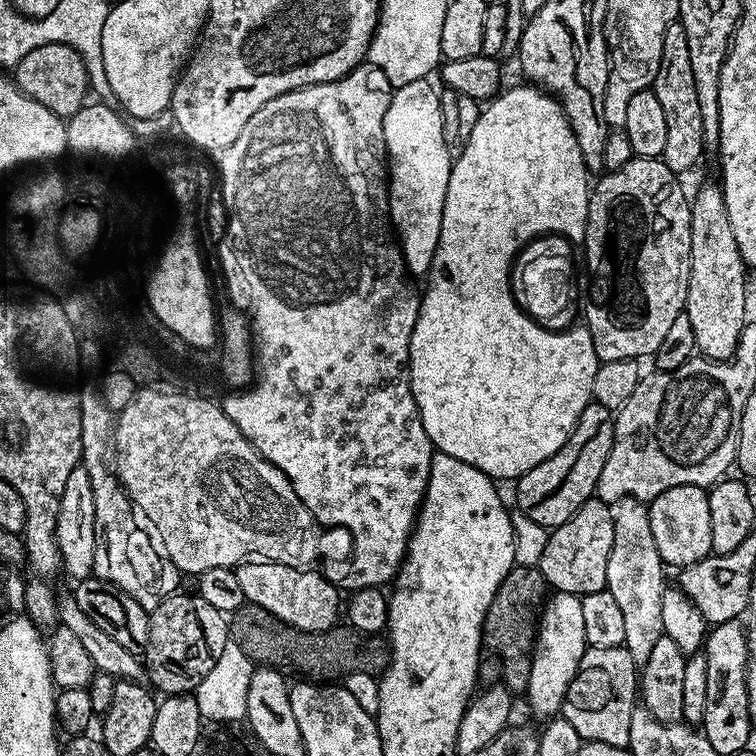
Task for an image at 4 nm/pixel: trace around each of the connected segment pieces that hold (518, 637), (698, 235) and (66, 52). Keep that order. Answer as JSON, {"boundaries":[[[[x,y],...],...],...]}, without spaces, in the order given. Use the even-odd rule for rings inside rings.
{"boundaries":[[[[513,566],[506,574],[502,586],[498,586],[494,602],[490,602],[490,610],[484,619],[483,647],[487,651],[489,648],[500,659],[500,668],[504,671],[502,683],[513,694],[524,694],[528,691],[532,653],[536,651],[536,634],[549,596],[550,589],[539,567]]],[[[719,183],[704,184],[695,193],[690,196],[690,203],[692,206],[692,217],[690,218],[690,282],[688,283],[688,303],[686,305],[686,314],[690,318],[690,322],[694,326],[694,338],[696,339],[696,350],[699,355],[703,356],[705,360],[731,360],[736,355],[736,347],[740,345],[740,335],[746,323],[748,308],[748,296],[744,293],[744,284],[740,279],[744,276],[746,265],[742,254],[738,250],[738,242],[734,242],[734,229],[730,227],[730,218],[726,214],[726,202],[724,201],[724,190]]],[[[70,44],[38,46],[38,50],[30,50],[26,58],[16,61],[14,71],[16,85],[30,98],[42,102],[55,116],[72,116],[89,99],[88,67],[84,65],[84,57]]]]}

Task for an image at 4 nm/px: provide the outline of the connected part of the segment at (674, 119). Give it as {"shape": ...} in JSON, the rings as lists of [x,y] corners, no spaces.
{"shape":[[[679,22],[669,26],[662,38],[662,58],[654,91],[666,114],[664,165],[671,172],[685,174],[699,162],[700,155],[705,155],[706,149],[702,138],[702,109],[698,107],[698,90],[694,90],[694,70],[690,70],[690,46],[686,43],[686,30]]]}

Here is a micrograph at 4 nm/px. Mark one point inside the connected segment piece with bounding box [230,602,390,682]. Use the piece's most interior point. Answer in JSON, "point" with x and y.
{"point":[327,656]}

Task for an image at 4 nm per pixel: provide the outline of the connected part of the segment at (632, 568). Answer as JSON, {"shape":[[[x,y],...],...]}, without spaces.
{"shape":[[[627,496],[625,500],[619,500],[614,506],[612,514],[614,518],[614,546],[610,546],[610,562],[606,562],[607,592],[614,594],[618,607],[622,610],[622,626],[626,630],[623,648],[628,651],[630,658],[634,658],[637,666],[642,666],[646,658],[658,643],[658,638],[664,635],[662,630],[662,594],[666,587],[664,572],[666,565],[658,554],[658,546],[654,546],[654,533],[650,530],[650,514],[648,504]]]}

